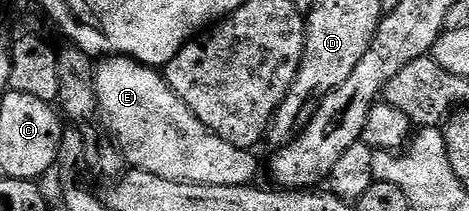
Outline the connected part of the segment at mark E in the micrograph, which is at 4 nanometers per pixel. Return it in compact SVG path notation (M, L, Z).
M109 56L96 63L94 84L98 94L98 108L104 129L120 150L126 163L132 169L151 172L151 176L163 176L163 180L211 184L212 186L247 186L258 181L257 162L248 150L241 150L235 144L227 144L209 131L191 112L183 100L169 87L160 69L145 66L134 58Z

